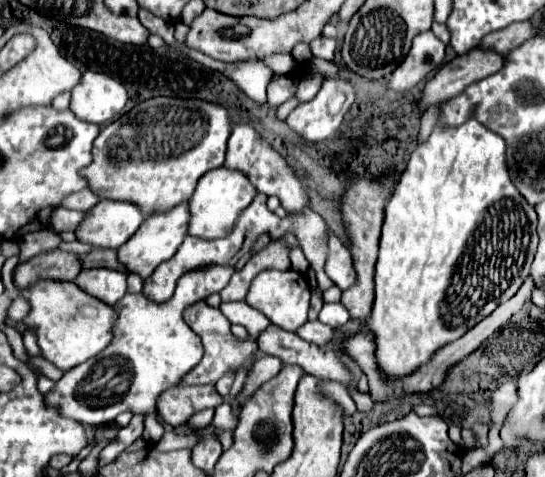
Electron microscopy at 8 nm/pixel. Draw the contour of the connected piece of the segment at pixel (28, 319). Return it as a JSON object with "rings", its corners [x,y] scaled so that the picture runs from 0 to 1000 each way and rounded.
{"rings":[[[72,587],[57,604],[46,604],[39,621],[53,633],[57,650],[42,667],[50,692],[61,692],[79,751],[97,759],[108,776],[123,780],[156,755],[189,738],[207,713],[207,683],[215,654],[207,642],[171,625],[149,608],[138,591]]]}

